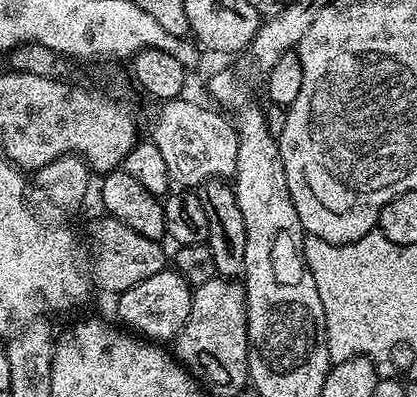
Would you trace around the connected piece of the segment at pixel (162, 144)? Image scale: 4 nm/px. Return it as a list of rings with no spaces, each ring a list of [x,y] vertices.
[[[180,96],[164,101],[155,114],[149,134],[149,141],[157,144],[165,159],[172,183],[179,188],[198,188],[204,182],[230,179],[237,168],[239,143],[232,119],[210,105],[198,106],[185,99]]]

